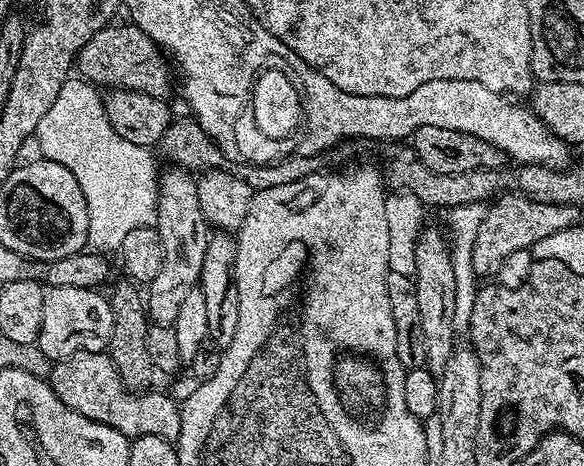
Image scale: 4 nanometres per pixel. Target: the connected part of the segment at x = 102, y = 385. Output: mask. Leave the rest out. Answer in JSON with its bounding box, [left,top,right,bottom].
[49,351,181,442]

